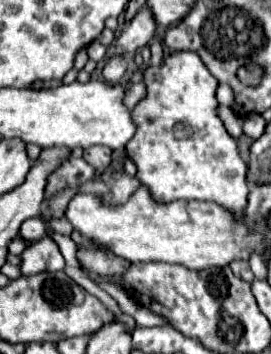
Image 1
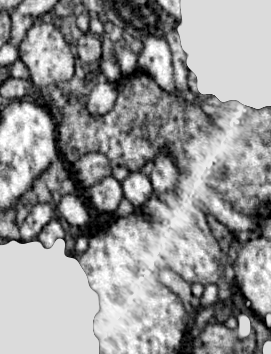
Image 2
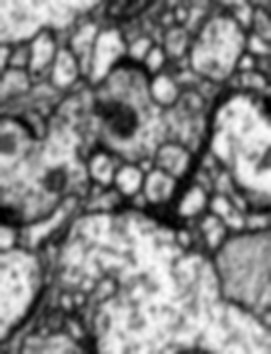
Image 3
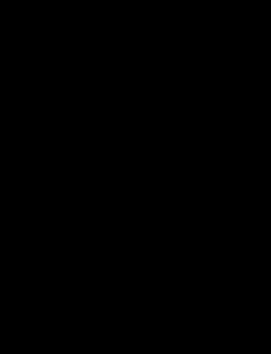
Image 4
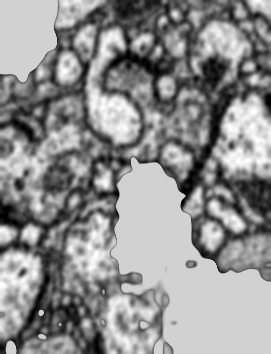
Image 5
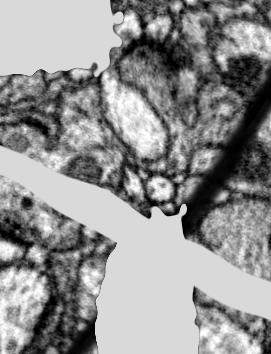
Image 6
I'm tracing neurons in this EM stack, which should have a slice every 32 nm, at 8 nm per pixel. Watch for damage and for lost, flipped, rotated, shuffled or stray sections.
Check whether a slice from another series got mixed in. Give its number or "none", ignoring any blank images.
1

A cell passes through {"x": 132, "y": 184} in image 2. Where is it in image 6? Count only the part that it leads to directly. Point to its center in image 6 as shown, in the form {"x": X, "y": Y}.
{"x": 159, "y": 191}

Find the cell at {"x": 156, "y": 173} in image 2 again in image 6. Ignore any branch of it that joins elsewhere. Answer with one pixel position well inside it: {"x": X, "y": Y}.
{"x": 133, "y": 187}

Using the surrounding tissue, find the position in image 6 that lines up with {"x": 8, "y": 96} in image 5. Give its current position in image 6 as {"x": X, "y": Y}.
{"x": 18, "y": 95}

